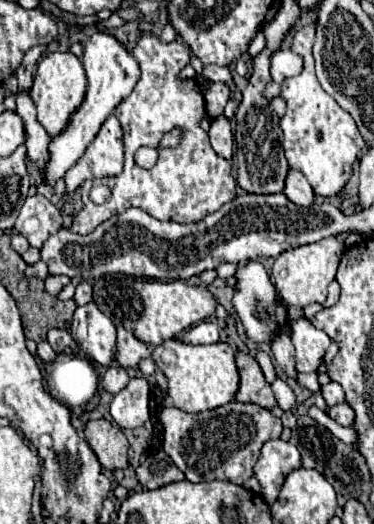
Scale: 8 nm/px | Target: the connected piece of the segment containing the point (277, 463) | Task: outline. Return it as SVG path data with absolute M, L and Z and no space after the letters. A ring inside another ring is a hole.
M277 438L261 446L259 458L253 466L253 476L259 480L261 494L269 506L277 500L285 476L299 466L301 466L301 456L291 442L283 442Z

